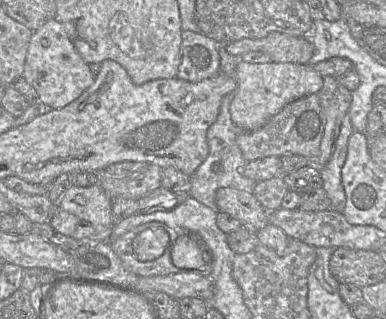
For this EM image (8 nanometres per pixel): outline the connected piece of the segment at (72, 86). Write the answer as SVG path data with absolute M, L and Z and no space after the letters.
M51 19L31 36L23 77L33 86L38 95L38 102L48 105L51 109L61 109L76 100L88 87L95 77L87 64L75 49L64 26Z

